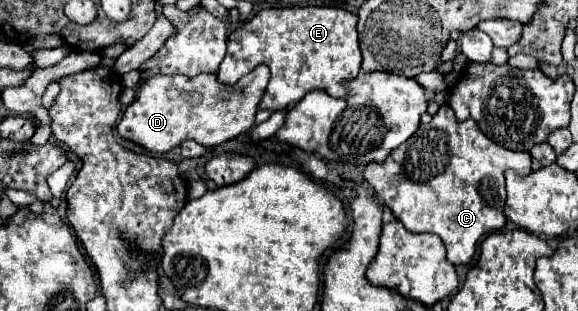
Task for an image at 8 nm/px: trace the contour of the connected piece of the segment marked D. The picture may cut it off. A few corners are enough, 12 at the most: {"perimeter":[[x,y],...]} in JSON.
{"perimeter":[[152,75],[116,125],[150,153],[246,133],[268,85]]}

